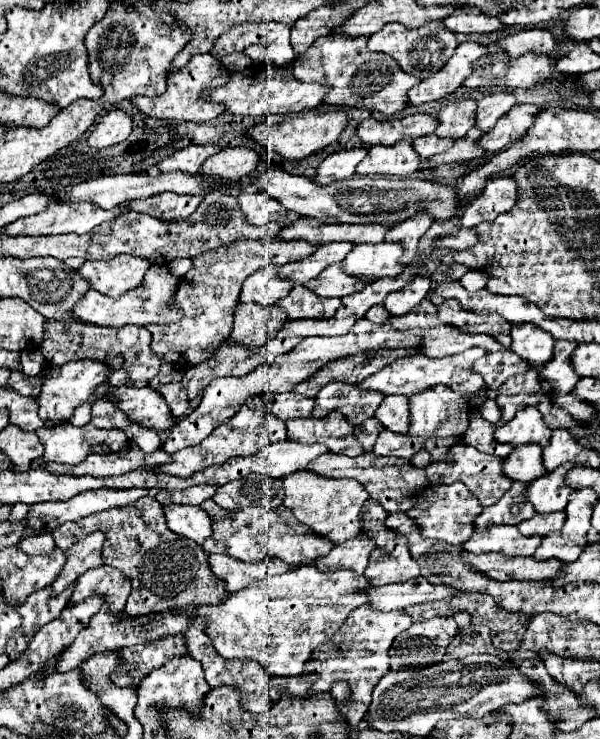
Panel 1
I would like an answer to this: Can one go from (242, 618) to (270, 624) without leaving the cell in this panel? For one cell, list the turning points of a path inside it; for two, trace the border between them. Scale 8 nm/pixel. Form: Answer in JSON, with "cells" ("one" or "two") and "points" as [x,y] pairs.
{"cells":"one","points":[[258,612]]}

